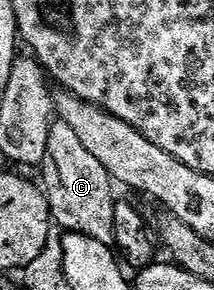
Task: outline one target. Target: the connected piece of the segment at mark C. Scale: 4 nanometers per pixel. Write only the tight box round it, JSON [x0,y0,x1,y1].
[38,120,117,247]

